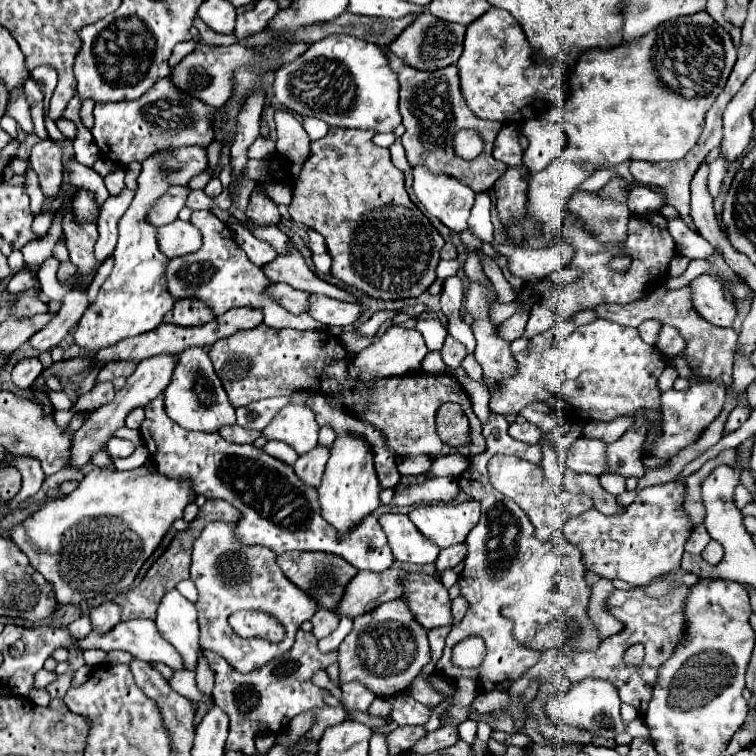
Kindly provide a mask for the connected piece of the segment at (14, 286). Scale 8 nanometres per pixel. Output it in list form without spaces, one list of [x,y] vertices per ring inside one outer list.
[[[20,271],[20,273],[14,275],[12,281],[6,285],[6,293],[8,293],[8,295],[20,295],[22,291],[32,289],[34,285],[36,285],[36,283],[34,283],[32,273],[28,273],[28,271]]]

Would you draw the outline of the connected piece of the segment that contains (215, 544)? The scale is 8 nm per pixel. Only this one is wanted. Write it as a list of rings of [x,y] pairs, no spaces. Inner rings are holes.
[[[212,521],[202,529],[192,547],[190,579],[198,587],[198,623],[200,623],[200,643],[202,649],[210,649],[222,655],[240,673],[250,673],[264,667],[274,657],[288,653],[294,643],[296,631],[306,619],[312,619],[318,605],[302,593],[294,583],[286,581],[284,573],[278,569],[276,553],[262,545],[242,545],[236,537],[236,523]],[[240,609],[260,609],[272,613],[286,629],[282,643],[272,645],[258,639],[242,639],[228,627],[228,617]]]

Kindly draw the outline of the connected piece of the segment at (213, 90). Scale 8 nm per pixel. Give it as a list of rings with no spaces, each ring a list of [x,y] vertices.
[[[238,43],[228,45],[228,47],[220,47],[220,45],[200,45],[194,53],[186,55],[176,67],[172,67],[170,79],[176,85],[176,89],[180,89],[186,95],[192,95],[212,107],[220,107],[222,103],[228,101],[228,97],[232,95],[232,73],[234,69],[246,65],[250,59],[254,59],[256,51],[248,51],[248,47],[242,47]]]

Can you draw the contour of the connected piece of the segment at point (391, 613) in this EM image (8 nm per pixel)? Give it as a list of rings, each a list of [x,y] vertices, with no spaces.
[[[398,597],[394,601],[378,605],[366,615],[354,619],[354,627],[350,635],[340,643],[338,665],[342,683],[360,681],[368,689],[372,689],[378,697],[392,697],[404,691],[412,679],[420,673],[420,669],[430,663],[432,651],[428,643],[428,633],[414,621],[406,599]]]

